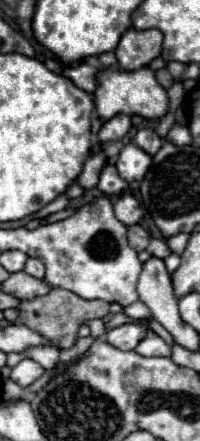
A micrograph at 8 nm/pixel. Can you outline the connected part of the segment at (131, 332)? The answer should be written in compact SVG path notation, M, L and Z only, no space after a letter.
M126 323L126 325L120 325L116 329L112 329L108 335L106 335L106 341L122 351L132 351L140 341L142 337L146 337L148 333L148 325L138 325L138 323Z

